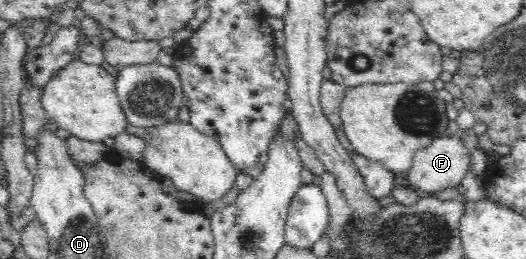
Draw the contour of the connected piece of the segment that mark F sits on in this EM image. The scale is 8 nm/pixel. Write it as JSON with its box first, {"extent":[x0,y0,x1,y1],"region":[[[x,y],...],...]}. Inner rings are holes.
{"extent":[406,135,470,196],"region":[[[459,135],[440,136],[415,153],[412,167],[406,173],[409,181],[408,187],[420,192],[422,196],[456,189],[468,169],[470,169],[468,150]]]}

